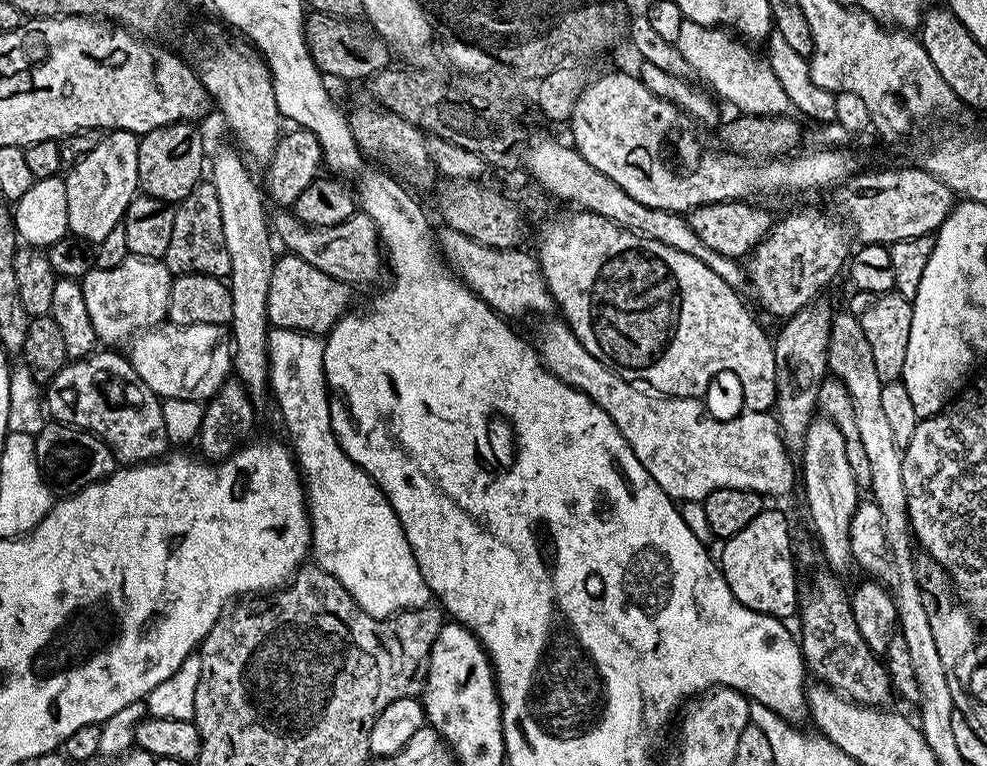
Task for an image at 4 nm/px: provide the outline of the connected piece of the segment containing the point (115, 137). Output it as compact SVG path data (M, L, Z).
M112 130L98 142L94 150L80 156L63 177L66 186L68 231L79 240L100 245L124 219L128 203L138 194L138 146L135 132Z

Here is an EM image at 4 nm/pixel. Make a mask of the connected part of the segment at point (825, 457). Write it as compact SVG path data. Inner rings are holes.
M817 415L806 430L802 449L802 484L804 480L804 500L808 503L808 516L812 519L812 528L820 539L820 548L824 551L824 560L833 573L841 574L853 567L850 550L850 518L858 503L858 489L854 470L846 458L846 440L833 420Z

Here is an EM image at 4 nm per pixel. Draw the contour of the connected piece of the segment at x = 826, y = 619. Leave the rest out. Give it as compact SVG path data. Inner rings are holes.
M823 571L813 578L812 593L805 600L803 597L798 612L798 643L807 671L811 675L813 672L819 683L828 685L846 700L861 706L887 705L884 703L888 695L893 695L894 689L885 661L877 653L871 652L866 642L862 642L846 588L844 592L843 586L836 581L839 579L831 571Z

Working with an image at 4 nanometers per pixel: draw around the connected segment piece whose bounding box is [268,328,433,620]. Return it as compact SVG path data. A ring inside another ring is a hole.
M272 328L268 333L268 383L271 395L276 395L280 416L288 427L290 451L300 469L308 520L312 523L310 556L315 567L338 578L356 605L379 620L398 612L429 607L433 594L426 586L426 578L422 578L422 570L418 570L414 550L410 550L410 542L406 542L398 514L394 514L379 486L344 453L332 429L330 393L324 377L324 340L311 332Z

